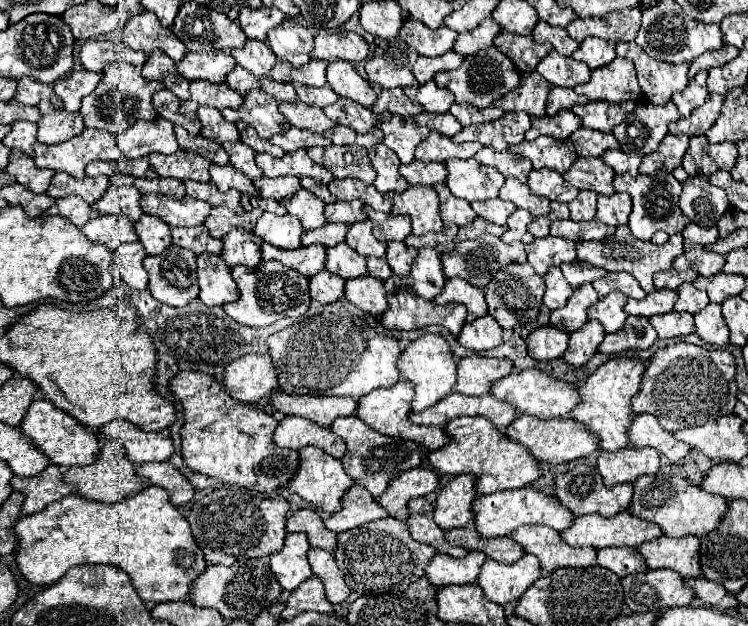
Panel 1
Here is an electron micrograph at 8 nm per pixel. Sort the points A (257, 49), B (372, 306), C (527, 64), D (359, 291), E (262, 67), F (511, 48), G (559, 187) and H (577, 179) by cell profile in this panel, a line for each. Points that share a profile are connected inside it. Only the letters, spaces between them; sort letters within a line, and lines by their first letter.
A E
B D
C F
G
H

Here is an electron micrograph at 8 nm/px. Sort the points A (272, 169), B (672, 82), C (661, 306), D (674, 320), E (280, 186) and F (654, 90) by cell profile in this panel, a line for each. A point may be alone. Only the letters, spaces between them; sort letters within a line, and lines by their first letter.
A
B F
C
D
E

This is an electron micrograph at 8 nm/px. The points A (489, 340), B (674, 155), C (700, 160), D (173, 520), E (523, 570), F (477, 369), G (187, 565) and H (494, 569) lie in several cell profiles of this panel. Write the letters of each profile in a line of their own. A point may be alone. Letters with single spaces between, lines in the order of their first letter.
A
B
C
D G
E H
F

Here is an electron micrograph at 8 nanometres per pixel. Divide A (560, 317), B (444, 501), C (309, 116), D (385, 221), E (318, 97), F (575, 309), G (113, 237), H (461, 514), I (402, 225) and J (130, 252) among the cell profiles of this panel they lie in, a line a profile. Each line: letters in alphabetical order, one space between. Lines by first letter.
A F
B H
C
D I
E
G
J

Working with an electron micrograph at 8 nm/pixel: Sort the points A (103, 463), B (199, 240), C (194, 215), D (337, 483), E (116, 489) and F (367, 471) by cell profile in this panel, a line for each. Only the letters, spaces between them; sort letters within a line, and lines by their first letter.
A E
B
C
D
F

